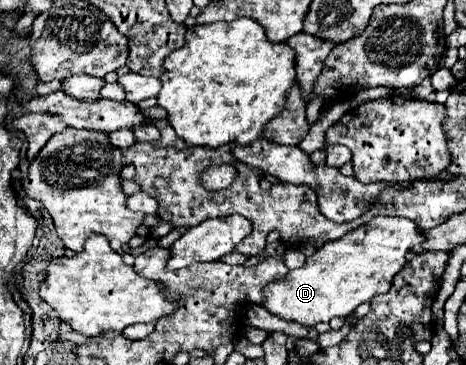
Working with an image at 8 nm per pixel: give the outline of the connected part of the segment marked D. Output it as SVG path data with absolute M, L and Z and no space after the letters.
M377 216L353 232L347 232L343 238L325 242L313 256L307 258L305 266L289 270L289 274L281 280L269 282L263 306L275 316L295 320L303 326L329 322L335 316L345 318L359 304L377 294L389 292L395 274L399 274L407 264L407 252L415 244L423 242L425 236L413 220Z

